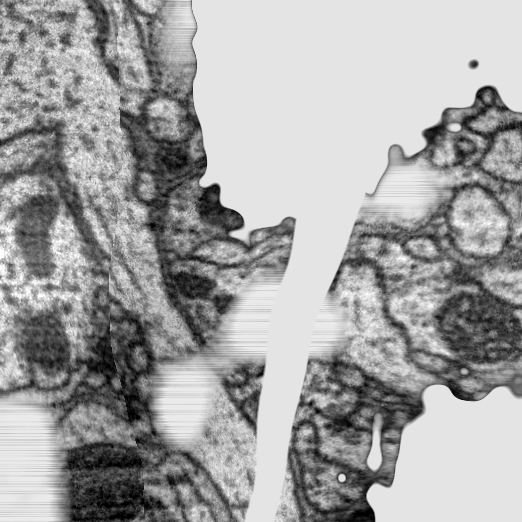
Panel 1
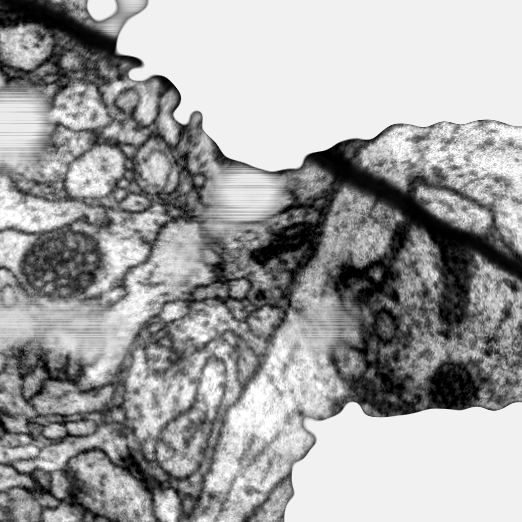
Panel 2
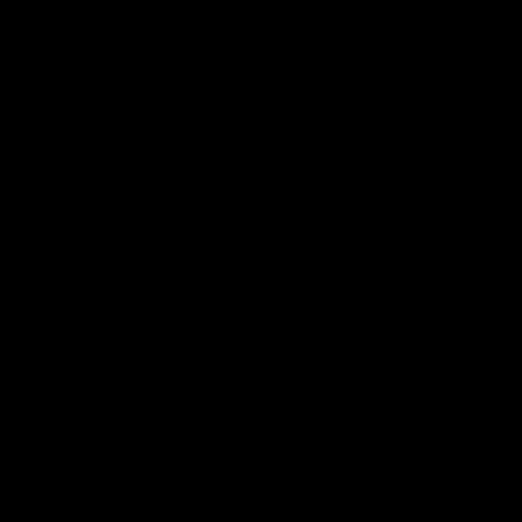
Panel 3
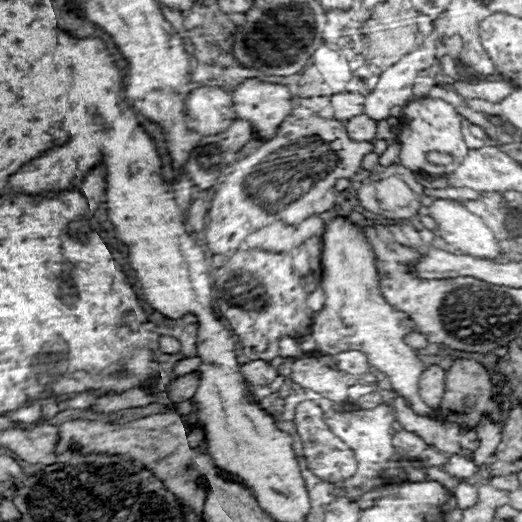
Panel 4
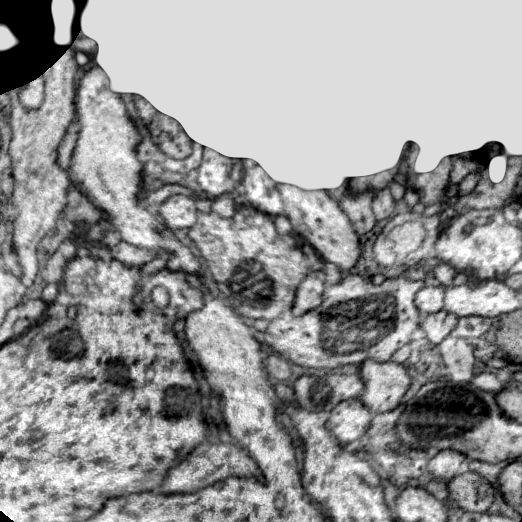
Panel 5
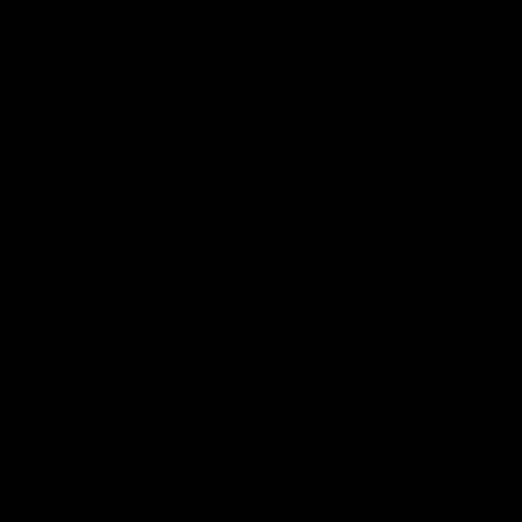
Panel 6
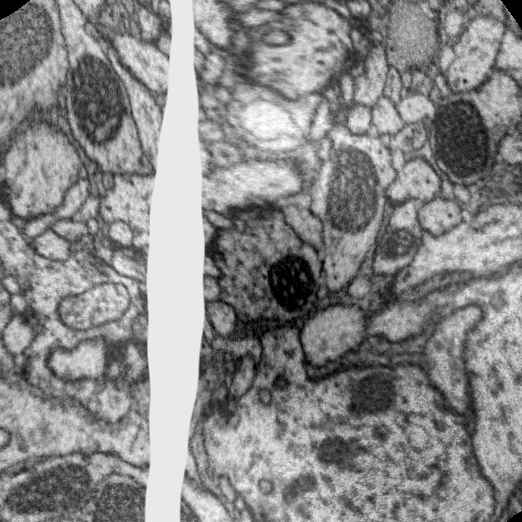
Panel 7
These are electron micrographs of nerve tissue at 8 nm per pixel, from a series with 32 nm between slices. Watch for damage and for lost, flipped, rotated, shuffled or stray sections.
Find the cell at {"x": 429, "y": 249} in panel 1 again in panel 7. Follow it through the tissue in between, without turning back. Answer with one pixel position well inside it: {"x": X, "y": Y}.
{"x": 209, "y": 131}

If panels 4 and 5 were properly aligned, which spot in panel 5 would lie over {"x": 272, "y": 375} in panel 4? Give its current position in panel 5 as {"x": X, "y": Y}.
{"x": 187, "y": 200}

